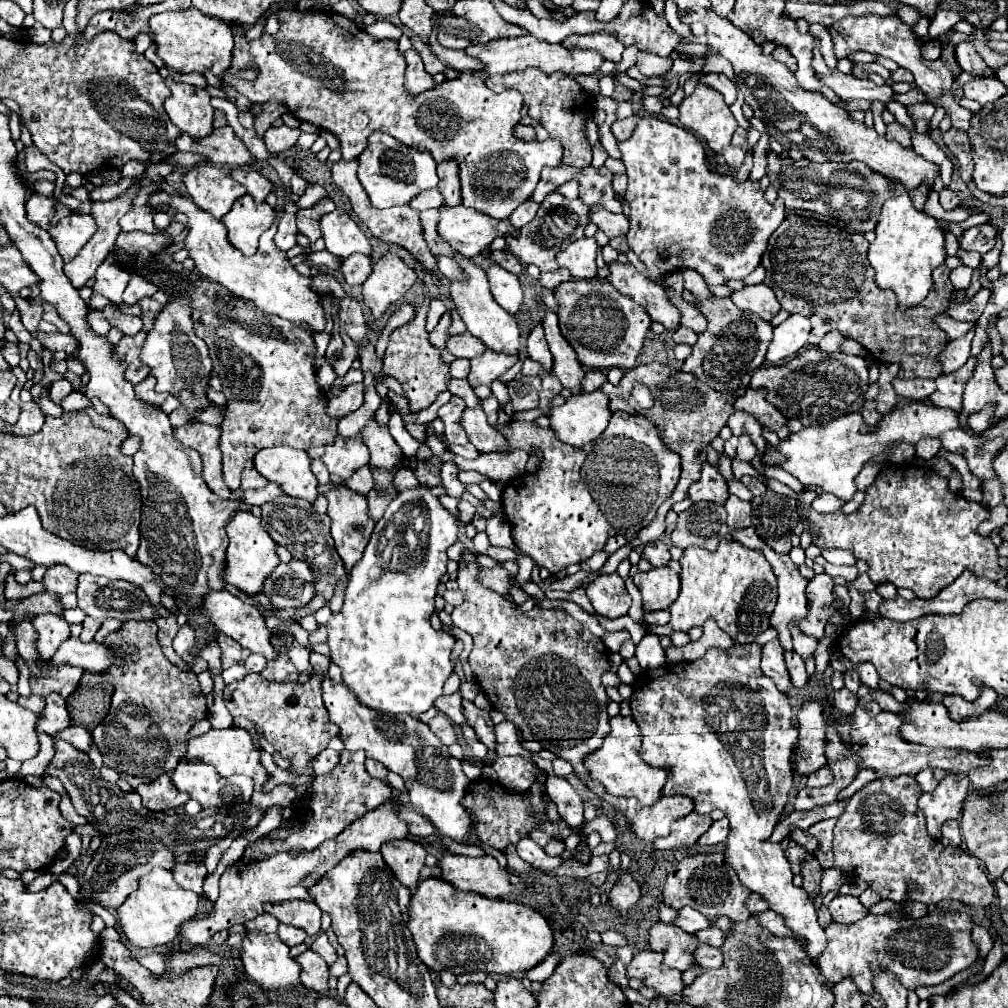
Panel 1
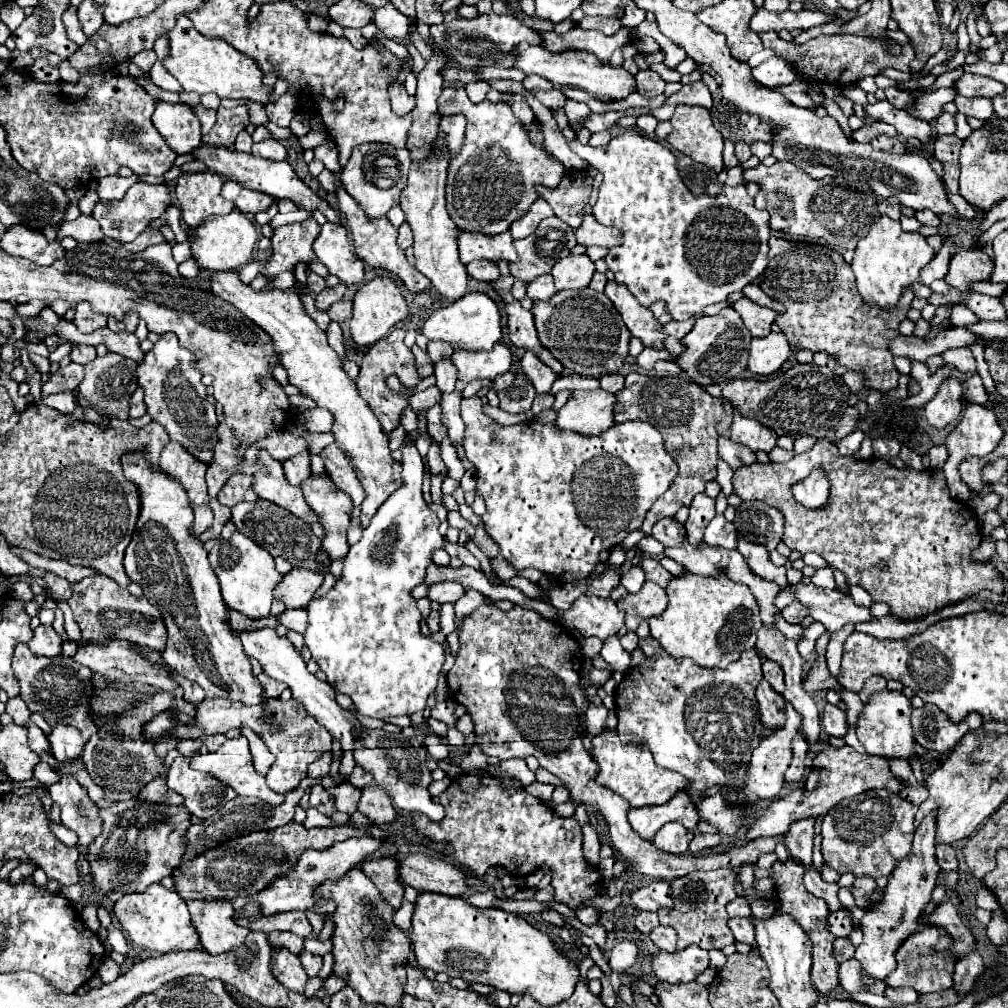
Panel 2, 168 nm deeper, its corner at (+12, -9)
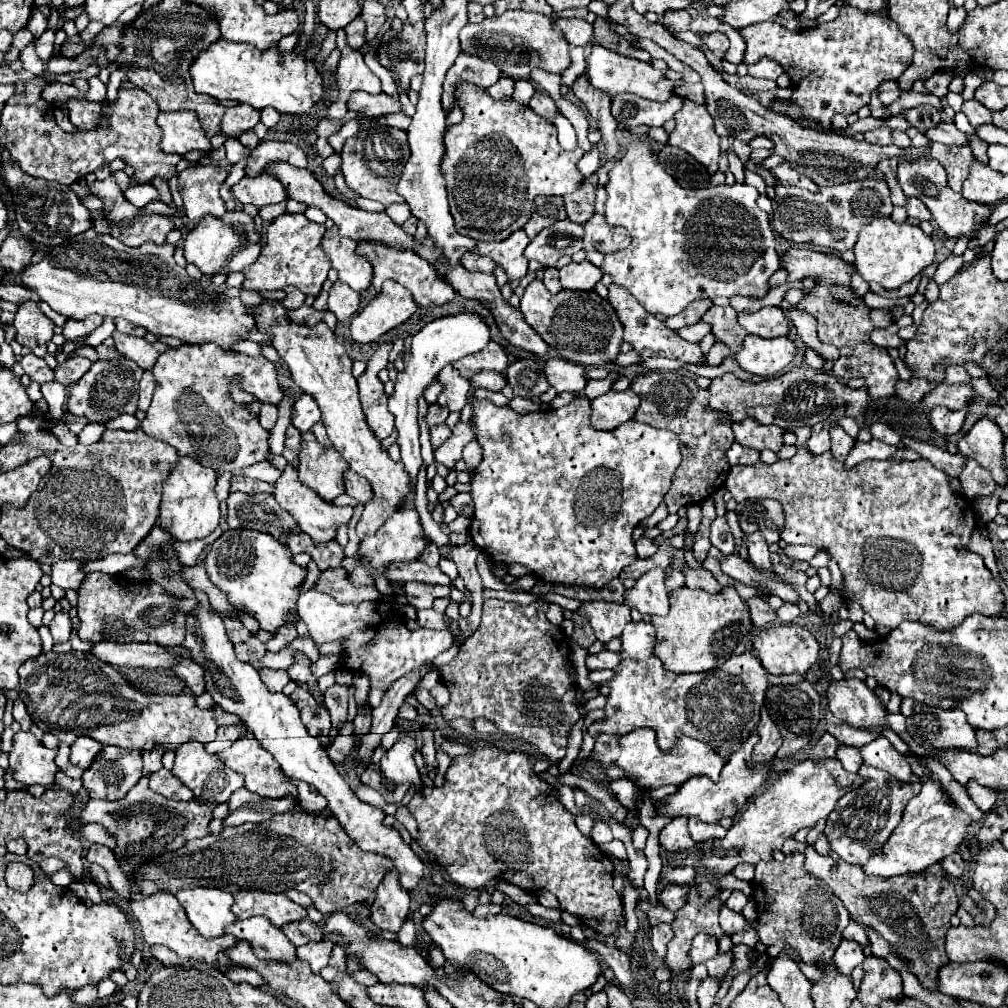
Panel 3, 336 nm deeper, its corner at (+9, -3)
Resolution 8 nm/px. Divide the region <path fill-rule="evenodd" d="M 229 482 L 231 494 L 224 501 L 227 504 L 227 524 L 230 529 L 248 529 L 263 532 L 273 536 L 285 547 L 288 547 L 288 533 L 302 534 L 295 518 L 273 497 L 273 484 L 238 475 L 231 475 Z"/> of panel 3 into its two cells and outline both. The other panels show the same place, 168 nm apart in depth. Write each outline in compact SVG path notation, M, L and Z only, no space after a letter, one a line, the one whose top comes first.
M230 476L230 492L244 492L245 494L274 493L274 485L261 480L245 476Z
M232 492L227 500L227 524L230 529L256 530L273 536L283 546L288 547L288 533L302 534L295 518L276 502L273 493L245 494L244 492Z

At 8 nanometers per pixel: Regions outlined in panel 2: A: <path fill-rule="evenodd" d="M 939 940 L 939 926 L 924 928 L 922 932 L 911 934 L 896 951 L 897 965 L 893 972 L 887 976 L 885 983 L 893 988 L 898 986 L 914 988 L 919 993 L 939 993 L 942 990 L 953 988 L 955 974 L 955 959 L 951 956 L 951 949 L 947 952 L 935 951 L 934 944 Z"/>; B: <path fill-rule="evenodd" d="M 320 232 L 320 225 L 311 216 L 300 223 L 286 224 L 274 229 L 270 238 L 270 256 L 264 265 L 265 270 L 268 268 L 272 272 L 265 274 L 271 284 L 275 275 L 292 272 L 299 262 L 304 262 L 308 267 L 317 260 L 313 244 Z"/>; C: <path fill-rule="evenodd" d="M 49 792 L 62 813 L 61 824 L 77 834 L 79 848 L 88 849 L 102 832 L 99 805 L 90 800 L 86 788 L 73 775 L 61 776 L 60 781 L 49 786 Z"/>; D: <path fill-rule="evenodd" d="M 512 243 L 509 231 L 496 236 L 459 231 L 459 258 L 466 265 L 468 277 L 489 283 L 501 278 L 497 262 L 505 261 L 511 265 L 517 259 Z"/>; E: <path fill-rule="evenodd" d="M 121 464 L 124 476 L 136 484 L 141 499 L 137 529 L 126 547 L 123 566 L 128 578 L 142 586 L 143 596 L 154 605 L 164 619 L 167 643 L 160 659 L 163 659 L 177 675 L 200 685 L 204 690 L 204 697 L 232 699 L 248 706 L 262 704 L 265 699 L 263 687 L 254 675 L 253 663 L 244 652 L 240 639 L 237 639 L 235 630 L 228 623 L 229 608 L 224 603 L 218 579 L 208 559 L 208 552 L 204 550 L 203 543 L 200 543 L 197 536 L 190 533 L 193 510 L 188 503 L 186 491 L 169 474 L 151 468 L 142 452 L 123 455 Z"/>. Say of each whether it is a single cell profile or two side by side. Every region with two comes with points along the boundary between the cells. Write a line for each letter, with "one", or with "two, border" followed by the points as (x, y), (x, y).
A: one
B: one
C: one
D: two, border (496, 263), (489, 259), (478, 258), (466, 265)
E: one

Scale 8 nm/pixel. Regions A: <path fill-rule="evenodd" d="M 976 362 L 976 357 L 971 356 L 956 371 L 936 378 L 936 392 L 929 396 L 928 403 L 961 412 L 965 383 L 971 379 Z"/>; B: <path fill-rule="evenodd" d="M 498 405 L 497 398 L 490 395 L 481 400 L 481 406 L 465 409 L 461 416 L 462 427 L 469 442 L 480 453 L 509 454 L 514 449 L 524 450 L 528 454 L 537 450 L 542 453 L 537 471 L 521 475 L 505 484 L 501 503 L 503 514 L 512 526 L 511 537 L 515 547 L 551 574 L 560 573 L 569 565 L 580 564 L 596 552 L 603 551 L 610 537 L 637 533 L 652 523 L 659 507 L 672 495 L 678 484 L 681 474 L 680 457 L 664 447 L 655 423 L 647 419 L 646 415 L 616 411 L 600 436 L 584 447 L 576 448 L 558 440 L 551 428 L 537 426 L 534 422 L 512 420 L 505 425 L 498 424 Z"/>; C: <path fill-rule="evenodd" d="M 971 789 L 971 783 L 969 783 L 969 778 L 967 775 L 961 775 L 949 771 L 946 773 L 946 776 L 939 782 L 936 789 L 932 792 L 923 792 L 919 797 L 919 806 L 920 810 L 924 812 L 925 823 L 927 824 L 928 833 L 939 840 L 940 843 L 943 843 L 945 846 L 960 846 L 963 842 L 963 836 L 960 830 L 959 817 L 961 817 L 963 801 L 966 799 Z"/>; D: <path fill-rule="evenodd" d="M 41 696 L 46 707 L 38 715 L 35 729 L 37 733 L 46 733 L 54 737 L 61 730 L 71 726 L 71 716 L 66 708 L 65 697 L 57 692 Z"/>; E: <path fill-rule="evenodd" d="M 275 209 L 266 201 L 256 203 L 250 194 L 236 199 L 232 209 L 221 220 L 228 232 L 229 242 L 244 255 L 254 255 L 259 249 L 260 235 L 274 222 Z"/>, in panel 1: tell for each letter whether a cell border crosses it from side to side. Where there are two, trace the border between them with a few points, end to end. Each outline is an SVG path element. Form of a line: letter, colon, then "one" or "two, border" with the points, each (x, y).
A: one
B: two, border (481, 405), (488, 421), (500, 432), (511, 449)
C: two, border (958, 820), (951, 818), (941, 825), (939, 840)
D: one
E: one

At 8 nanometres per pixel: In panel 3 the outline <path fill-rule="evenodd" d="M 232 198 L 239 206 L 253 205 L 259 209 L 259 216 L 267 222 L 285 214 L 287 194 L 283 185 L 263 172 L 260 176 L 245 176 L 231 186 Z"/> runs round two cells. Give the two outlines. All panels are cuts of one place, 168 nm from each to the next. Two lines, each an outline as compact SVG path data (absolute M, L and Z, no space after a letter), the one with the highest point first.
M263 172L260 176L245 176L231 186L232 198L239 206L253 205L257 209L269 204L281 203L288 200L283 185Z
M287 201L275 204L269 204L268 206L263 206L259 209L259 216L263 220L267 220L267 222L272 222L275 218L281 216L281 214L285 214Z

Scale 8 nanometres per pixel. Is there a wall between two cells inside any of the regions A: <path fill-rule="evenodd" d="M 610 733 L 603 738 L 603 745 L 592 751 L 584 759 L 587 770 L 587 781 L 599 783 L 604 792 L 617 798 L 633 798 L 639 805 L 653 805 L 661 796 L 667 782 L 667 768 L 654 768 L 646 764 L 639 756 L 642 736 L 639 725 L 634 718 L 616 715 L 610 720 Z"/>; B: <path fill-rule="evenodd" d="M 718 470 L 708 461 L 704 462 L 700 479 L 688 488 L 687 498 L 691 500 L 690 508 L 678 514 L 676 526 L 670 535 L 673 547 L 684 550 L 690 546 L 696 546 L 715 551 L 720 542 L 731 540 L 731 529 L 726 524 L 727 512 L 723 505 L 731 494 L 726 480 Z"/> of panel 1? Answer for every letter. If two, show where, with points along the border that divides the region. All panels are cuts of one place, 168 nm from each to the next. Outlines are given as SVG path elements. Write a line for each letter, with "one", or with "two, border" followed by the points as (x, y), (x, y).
A: one
B: two, border (691, 502), (703, 500), (722, 504)

